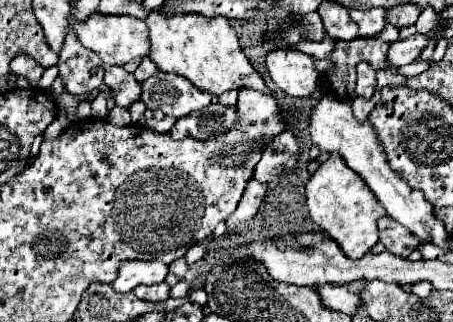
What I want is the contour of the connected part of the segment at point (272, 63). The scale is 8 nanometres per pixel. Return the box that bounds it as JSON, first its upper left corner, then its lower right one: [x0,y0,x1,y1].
[266,50,318,98]

